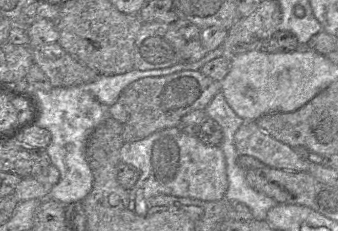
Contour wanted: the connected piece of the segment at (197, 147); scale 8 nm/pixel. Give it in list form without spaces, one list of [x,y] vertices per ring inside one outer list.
[[[178,127],[154,132],[145,139],[124,143],[120,162],[138,172],[138,181],[129,190],[132,212],[147,213],[147,199],[157,195],[170,195],[198,199],[206,202],[225,199],[228,176],[225,155],[220,146],[206,145],[197,136],[184,134]]]

